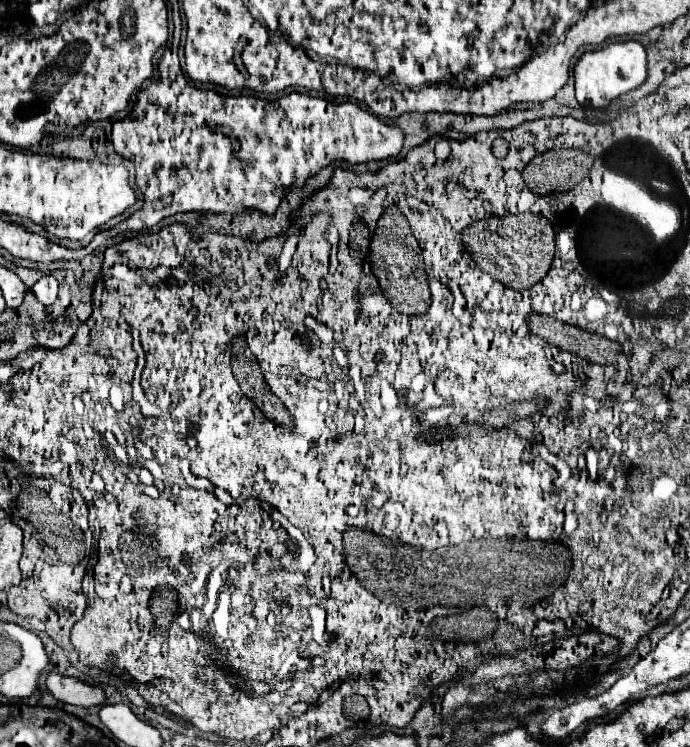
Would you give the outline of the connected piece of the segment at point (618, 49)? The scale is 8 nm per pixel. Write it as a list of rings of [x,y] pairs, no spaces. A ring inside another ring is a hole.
[[[629,40],[621,44],[611,44],[595,52],[585,52],[575,66],[575,94],[577,102],[587,108],[587,102],[595,110],[605,110],[611,100],[639,88],[647,78],[647,58],[639,42]]]

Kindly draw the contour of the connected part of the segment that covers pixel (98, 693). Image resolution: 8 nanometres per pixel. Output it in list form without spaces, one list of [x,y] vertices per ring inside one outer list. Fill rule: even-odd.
[[[57,672],[49,674],[47,688],[59,702],[73,704],[73,706],[91,708],[91,706],[103,706],[107,702],[107,696],[105,696],[105,692],[101,688],[83,684],[83,682],[75,680],[75,678],[61,676]]]

